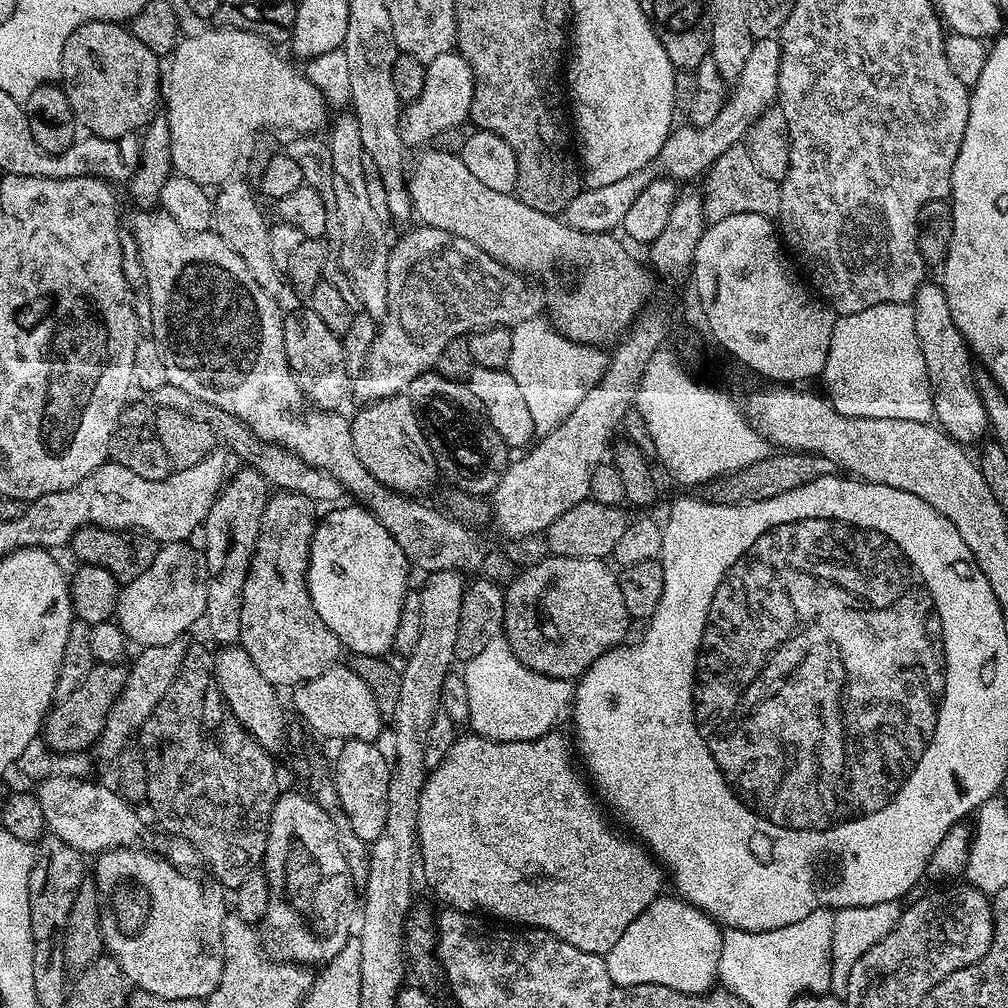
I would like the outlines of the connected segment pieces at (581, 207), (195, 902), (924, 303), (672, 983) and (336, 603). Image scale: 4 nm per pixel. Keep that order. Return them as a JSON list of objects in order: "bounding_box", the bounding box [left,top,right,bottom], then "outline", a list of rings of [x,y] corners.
[{"bounding_box":[562,35,780,233],"outline":[[[775,35],[753,39],[750,55],[746,57],[746,66],[742,66],[742,74],[731,85],[722,110],[718,110],[718,118],[714,118],[714,122],[701,128],[673,127],[666,142],[662,142],[662,150],[658,150],[656,157],[642,166],[642,170],[626,178],[618,178],[618,182],[610,182],[610,186],[585,187],[574,198],[570,198],[562,213],[564,223],[583,232],[615,233],[623,225],[626,210],[630,210],[630,206],[638,199],[638,194],[642,194],[642,190],[646,190],[652,180],[667,178],[677,182],[692,182],[695,176],[703,177],[714,161],[722,158],[722,154],[726,154],[730,146],[741,143],[747,137],[753,122],[777,103],[780,94],[779,73],[779,39]]]},{"bounding_box":[94,846,226,1000],"outline":[[[129,846],[127,848],[112,848],[108,852],[99,853],[99,855],[95,857],[95,860],[96,873],[94,873],[94,879],[96,882],[96,891],[100,893],[100,929],[102,930],[102,938],[104,939],[104,947],[106,949],[107,955],[110,955],[114,959],[116,959],[116,961],[118,962],[118,966],[122,966],[122,970],[124,971],[124,977],[128,979],[129,985],[135,986],[137,989],[139,989],[139,991],[154,994],[158,998],[170,998],[171,1000],[177,1000],[178,998],[194,998],[195,1000],[204,1000],[205,998],[207,998],[210,993],[215,990],[215,988],[218,986],[218,982],[222,978],[222,966],[224,965],[224,951],[222,950],[222,922],[224,921],[226,915],[226,909],[224,909],[218,901],[211,900],[211,898],[208,897],[206,893],[204,893],[203,886],[200,885],[194,877],[188,876],[192,874],[185,874],[183,871],[181,871],[181,869],[177,868],[171,860],[167,858],[161,858],[161,860],[159,860],[159,858],[156,857],[154,853],[143,852],[143,850],[140,849],[140,846]]]},{"bounding_box":[910,282,989,446],"outline":[[[925,282],[910,303],[914,314],[914,334],[918,334],[922,358],[926,358],[935,423],[961,446],[969,446],[975,440],[983,441],[989,426],[982,398],[976,389],[972,356],[958,326],[954,326],[954,318],[950,318],[950,302],[946,302],[943,287],[939,283]]]},{"bounding_box":[605,894,723,995],"outline":[[[666,894],[644,908],[622,932],[605,960],[615,987],[660,985],[680,993],[703,995],[715,985],[723,945],[723,931],[711,917],[687,900]]]},{"bounding_box":[308,506,410,656],"outline":[[[336,506],[323,513],[312,535],[310,558],[308,559],[308,593],[318,610],[318,618],[334,630],[341,645],[349,648],[349,653],[366,654],[367,656],[384,656],[393,651],[398,634],[398,618],[402,618],[402,602],[410,590],[408,572],[410,565],[402,546],[394,542],[390,530],[374,518],[367,508]]]}]

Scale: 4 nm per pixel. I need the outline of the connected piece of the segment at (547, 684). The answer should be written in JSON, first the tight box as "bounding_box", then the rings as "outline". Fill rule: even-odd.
{"bounding_box":[462,635,574,742],"outline":[[[503,635],[496,636],[479,654],[474,654],[463,665],[462,675],[465,680],[467,701],[469,703],[469,720],[471,731],[478,736],[498,742],[518,742],[519,740],[536,740],[557,727],[559,720],[567,721],[572,711],[574,684],[570,680],[550,678],[546,674],[538,674],[522,662],[510,650]]]}

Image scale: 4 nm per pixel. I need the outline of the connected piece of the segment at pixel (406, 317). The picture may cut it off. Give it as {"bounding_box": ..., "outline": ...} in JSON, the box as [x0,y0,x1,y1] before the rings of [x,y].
{"bounding_box":[351,226,546,402],"outline":[[[416,226],[413,232],[406,233],[397,244],[395,241],[391,245],[386,266],[388,309],[383,320],[379,321],[364,369],[355,373],[351,381],[351,395],[357,396],[360,402],[401,395],[414,378],[435,369],[438,354],[442,354],[450,342],[487,328],[511,328],[513,324],[540,316],[546,306],[546,292],[524,280],[527,279],[521,273],[490,258],[486,250],[478,250],[474,242],[466,242],[466,238],[458,238],[458,234]]]}

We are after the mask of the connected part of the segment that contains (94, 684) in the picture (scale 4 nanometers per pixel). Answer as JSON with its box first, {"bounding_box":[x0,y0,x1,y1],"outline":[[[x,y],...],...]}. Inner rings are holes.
{"bounding_box":[42,663,128,753],"outline":[[[93,663],[90,674],[82,680],[78,690],[70,694],[70,698],[53,703],[49,713],[44,717],[42,737],[53,753],[87,753],[99,741],[102,730],[106,726],[108,711],[112,703],[118,698],[120,691],[124,689],[124,683],[128,678],[123,663],[101,664]]]}

